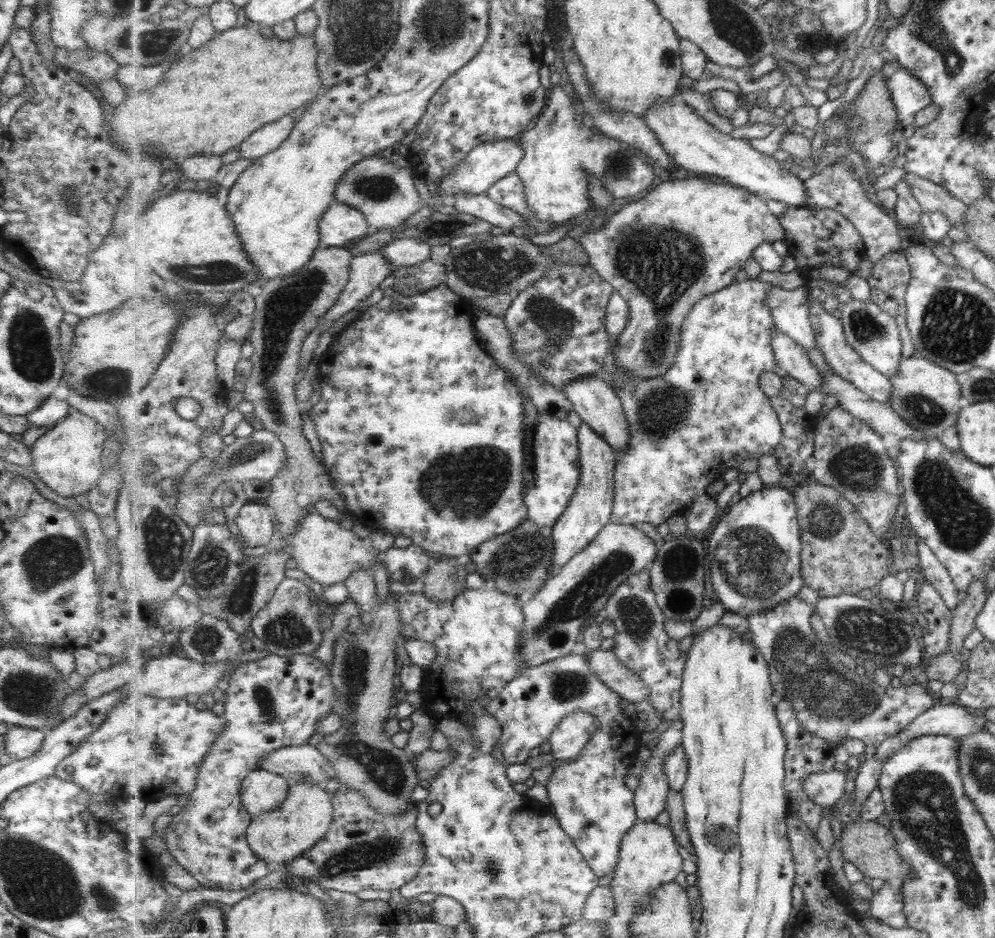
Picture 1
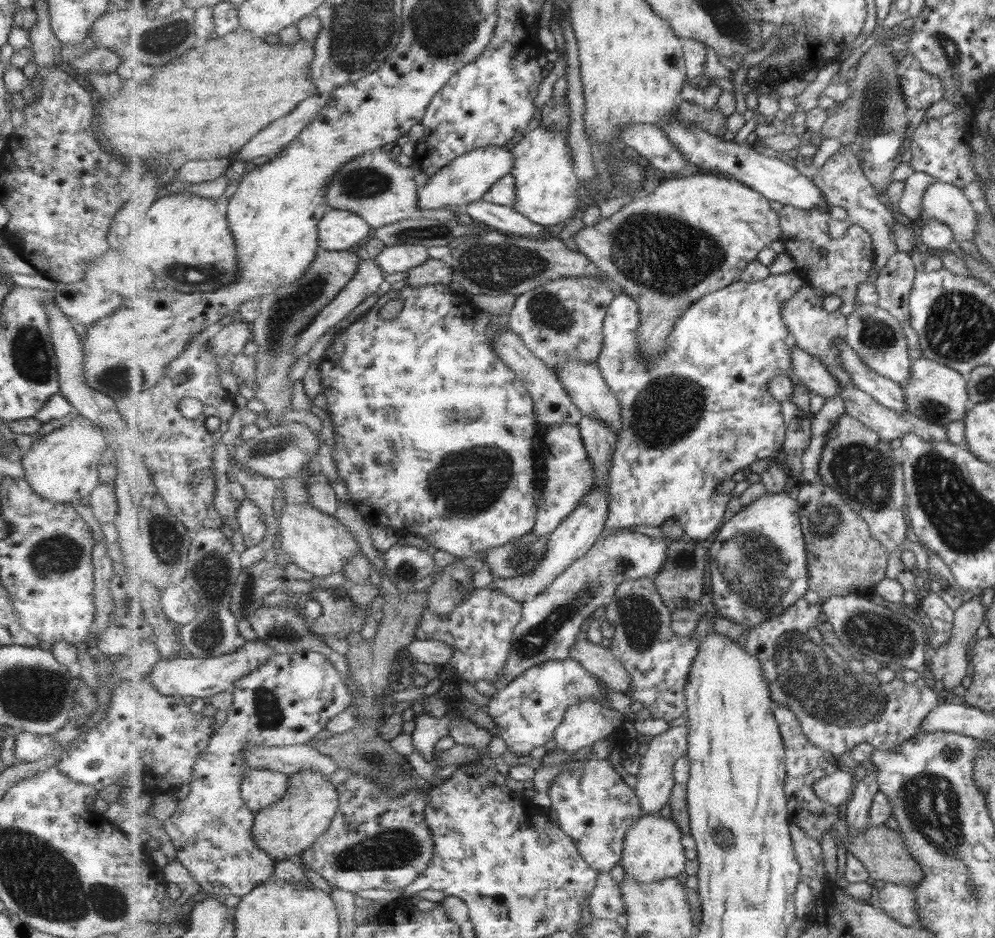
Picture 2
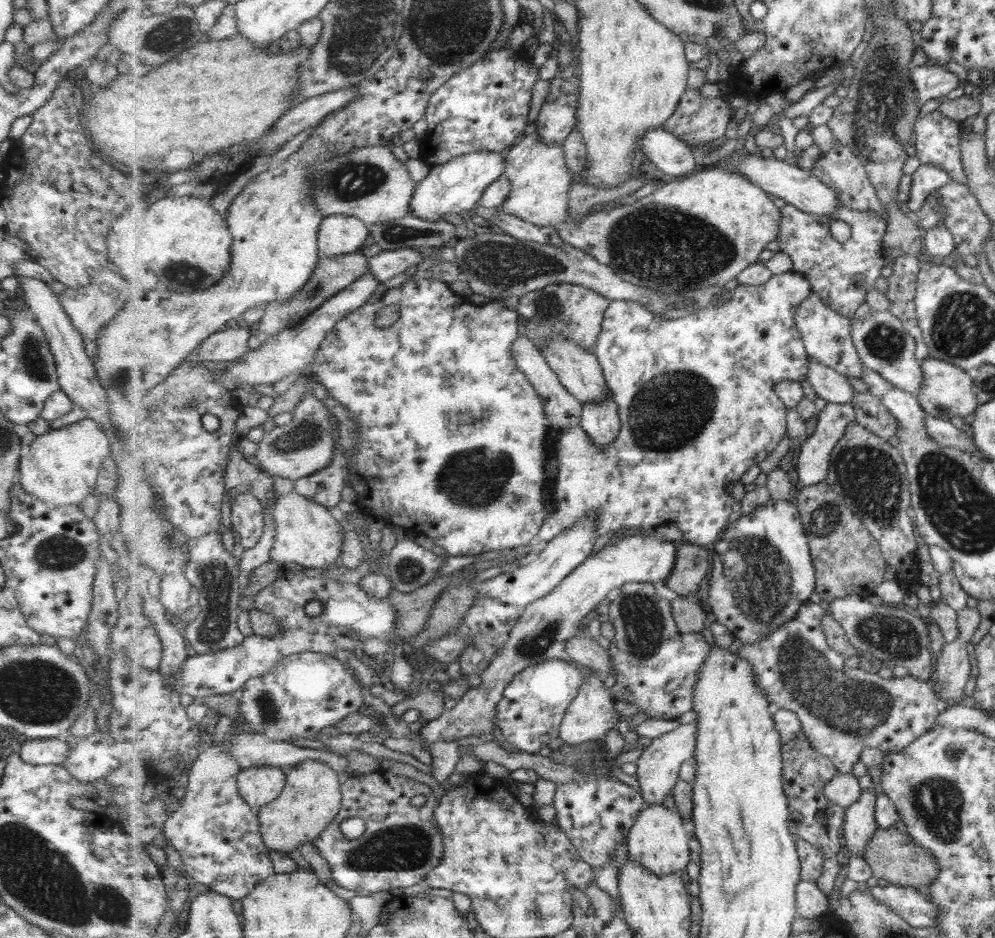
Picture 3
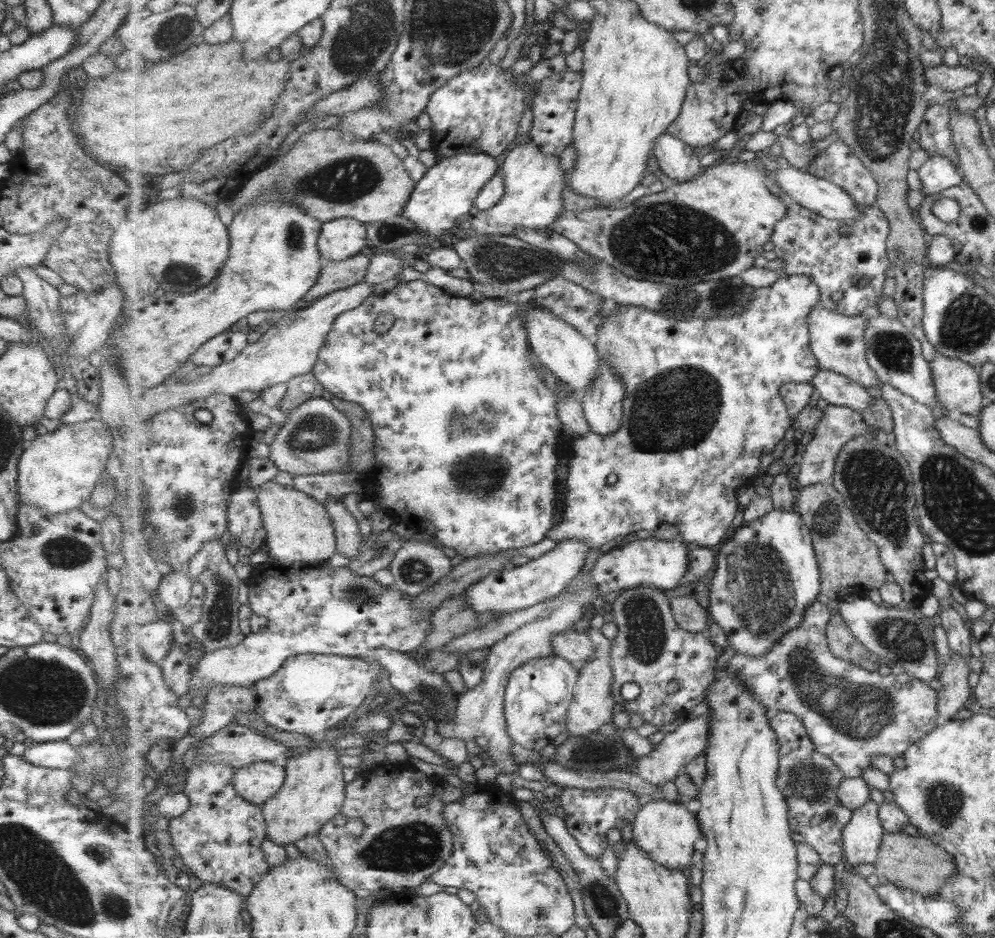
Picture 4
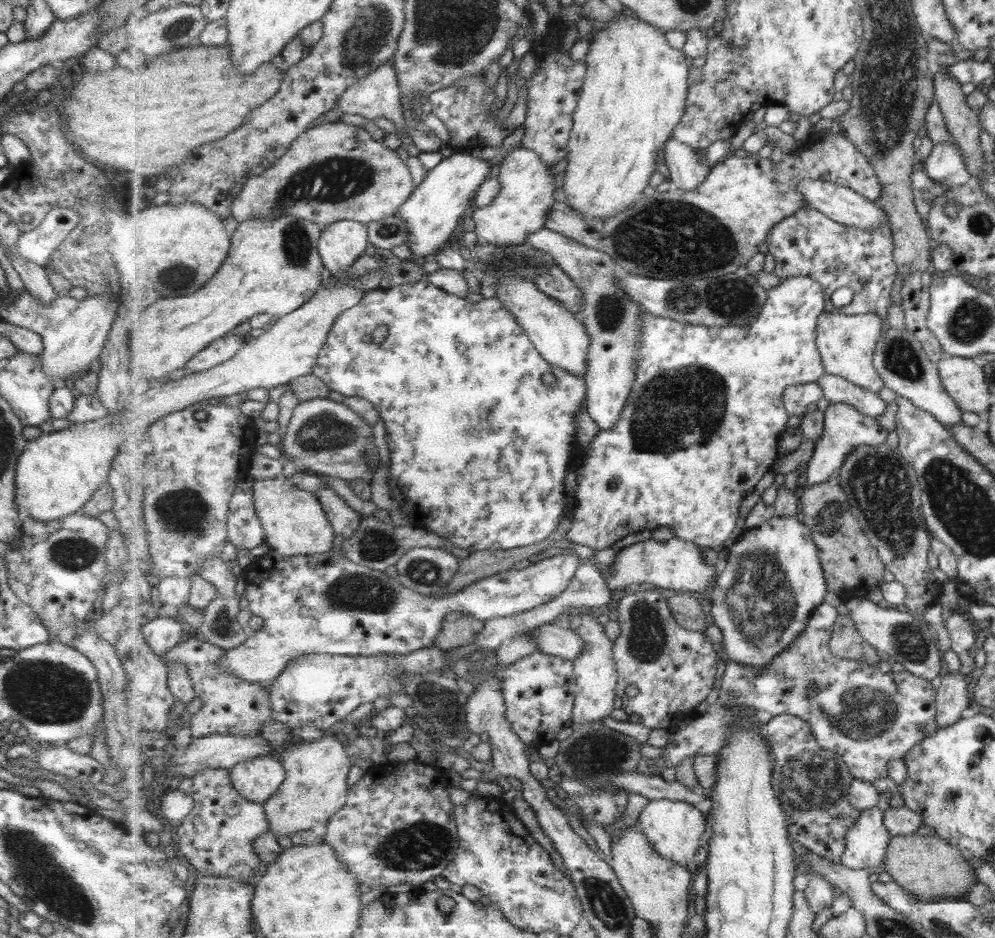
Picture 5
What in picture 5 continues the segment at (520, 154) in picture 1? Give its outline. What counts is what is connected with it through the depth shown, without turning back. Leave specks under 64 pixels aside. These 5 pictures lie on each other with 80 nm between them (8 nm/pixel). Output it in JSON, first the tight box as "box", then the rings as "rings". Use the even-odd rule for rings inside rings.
{"box":[400,152,491,260],"rings":[[[453,152],[428,172],[428,177],[413,191],[409,200],[400,208],[400,216],[409,226],[409,239],[405,246],[411,250],[412,258],[422,260],[427,255],[443,250],[459,222],[469,210],[471,198],[488,179],[491,166],[486,160],[475,158],[469,153]]]}

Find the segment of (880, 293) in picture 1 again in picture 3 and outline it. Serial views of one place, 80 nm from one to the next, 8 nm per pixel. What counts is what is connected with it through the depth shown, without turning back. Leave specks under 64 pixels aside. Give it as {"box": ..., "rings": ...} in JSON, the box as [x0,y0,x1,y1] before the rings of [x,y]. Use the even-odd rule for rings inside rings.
{"box":[885,255,928,362],"rings":[[[907,255],[897,258],[891,267],[893,273],[887,279],[888,289],[885,293],[891,301],[891,313],[902,320],[907,332],[916,340],[916,357],[923,362],[928,357],[928,350],[921,338],[915,305],[921,262],[917,257]]]}

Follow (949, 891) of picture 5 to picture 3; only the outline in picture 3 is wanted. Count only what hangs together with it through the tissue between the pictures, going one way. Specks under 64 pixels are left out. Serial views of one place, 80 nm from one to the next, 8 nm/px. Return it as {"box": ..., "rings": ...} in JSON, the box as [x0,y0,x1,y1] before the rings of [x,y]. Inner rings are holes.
{"box":[864,827,940,891],"rings":[[[879,827],[869,845],[871,846],[867,848],[864,860],[871,865],[877,879],[882,878],[893,885],[915,887],[924,891],[927,885],[935,882],[940,872],[937,859],[927,849],[917,846],[908,834],[903,834],[895,827]]]}

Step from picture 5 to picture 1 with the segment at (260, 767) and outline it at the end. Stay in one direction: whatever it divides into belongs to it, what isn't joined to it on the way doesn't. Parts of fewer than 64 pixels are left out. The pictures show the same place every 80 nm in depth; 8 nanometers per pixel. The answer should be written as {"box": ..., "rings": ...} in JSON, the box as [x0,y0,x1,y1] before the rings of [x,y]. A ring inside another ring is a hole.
{"box":[240,768,290,818],"rings":[[[259,768],[244,779],[240,795],[244,806],[254,818],[277,810],[288,797],[290,786],[283,776]]]}

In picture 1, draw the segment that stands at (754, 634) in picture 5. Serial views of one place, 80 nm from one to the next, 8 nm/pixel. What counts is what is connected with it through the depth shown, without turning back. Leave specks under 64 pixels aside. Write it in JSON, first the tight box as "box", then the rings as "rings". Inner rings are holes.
{"box":[705,485,805,618],"rings":[[[764,485],[761,490],[728,506],[724,513],[705,540],[712,584],[717,600],[723,604],[725,610],[741,613],[748,618],[751,613],[775,609],[781,601],[797,597],[799,590],[805,585],[805,579],[802,574],[803,542],[796,495],[793,496],[789,490],[779,485]]]}

